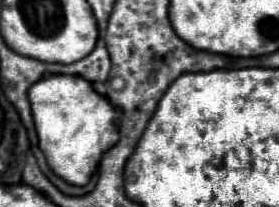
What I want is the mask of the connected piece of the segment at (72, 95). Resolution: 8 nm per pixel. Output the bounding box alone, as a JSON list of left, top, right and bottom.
[29,75,121,185]

